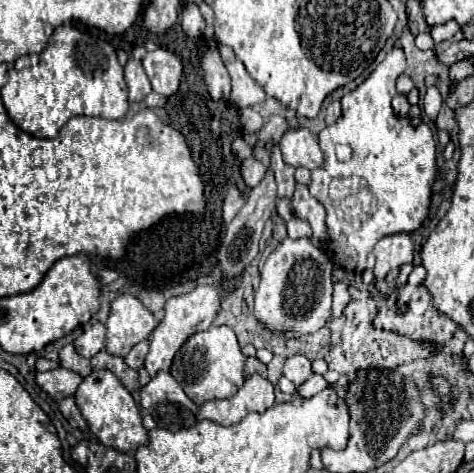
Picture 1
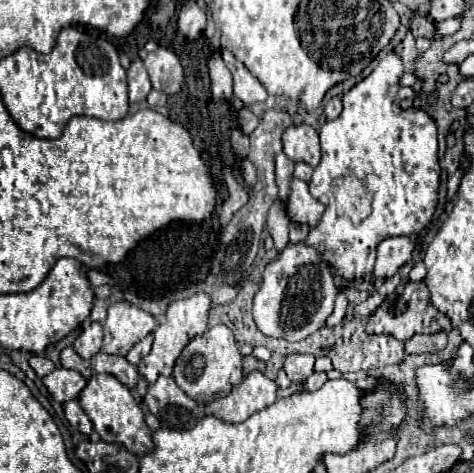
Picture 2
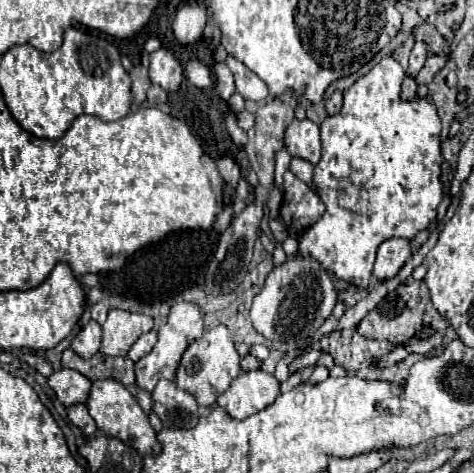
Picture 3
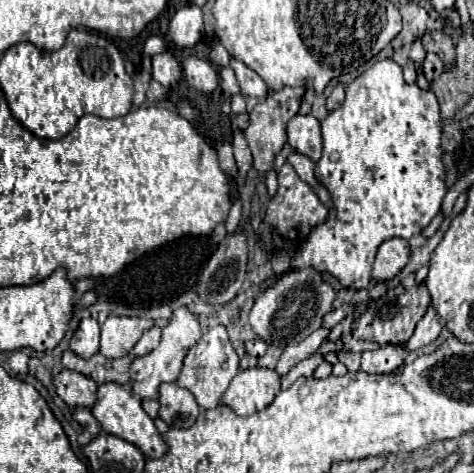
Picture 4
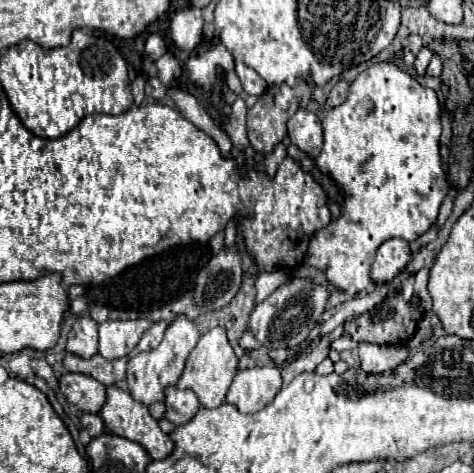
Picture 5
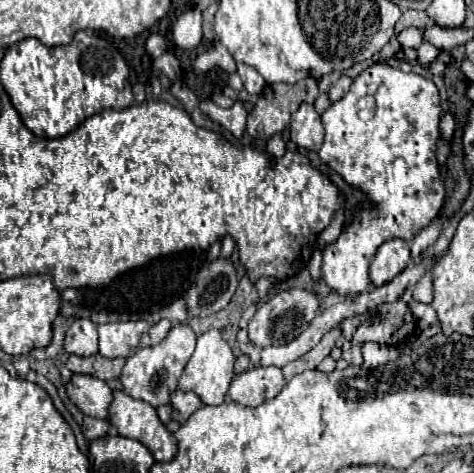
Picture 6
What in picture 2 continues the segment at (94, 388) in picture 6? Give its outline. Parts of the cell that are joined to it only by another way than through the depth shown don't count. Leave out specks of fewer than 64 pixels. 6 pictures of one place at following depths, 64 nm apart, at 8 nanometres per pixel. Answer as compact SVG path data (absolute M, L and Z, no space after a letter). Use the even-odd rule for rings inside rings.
M56 368L54 372L46 374L42 382L56 402L68 402L72 398L78 398L80 390L86 386L86 380L80 376L80 372L66 368Z

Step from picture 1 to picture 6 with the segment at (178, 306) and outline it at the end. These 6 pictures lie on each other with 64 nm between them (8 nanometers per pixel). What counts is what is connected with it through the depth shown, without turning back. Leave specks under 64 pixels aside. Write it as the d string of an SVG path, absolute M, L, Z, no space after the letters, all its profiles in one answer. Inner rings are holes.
M178 324L174 328L170 328L168 336L152 346L152 348L140 348L134 356L130 356L122 368L122 384L124 384L124 392L130 394L134 400L144 400L150 406L160 406L160 404L168 404L170 400L170 392L176 390L180 374L186 366L186 362L190 360L192 352L196 346L196 334L188 324Z

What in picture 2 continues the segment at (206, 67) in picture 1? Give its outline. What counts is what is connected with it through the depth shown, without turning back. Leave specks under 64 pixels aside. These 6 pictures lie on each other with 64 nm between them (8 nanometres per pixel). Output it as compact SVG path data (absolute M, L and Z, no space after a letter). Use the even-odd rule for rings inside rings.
M214 52L208 58L208 74L210 74L210 90L216 100L230 100L232 96L232 74L222 62L220 54Z

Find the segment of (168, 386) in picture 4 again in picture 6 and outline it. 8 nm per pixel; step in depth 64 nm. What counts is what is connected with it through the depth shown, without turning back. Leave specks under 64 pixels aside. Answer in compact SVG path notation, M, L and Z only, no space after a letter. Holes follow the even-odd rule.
M172 392L170 396L170 406L172 406L172 420L184 424L200 406L200 398L194 392Z

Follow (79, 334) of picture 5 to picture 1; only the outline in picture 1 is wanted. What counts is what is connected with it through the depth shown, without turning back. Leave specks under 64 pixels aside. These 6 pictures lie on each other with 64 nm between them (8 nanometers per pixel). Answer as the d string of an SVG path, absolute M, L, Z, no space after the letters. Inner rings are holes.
M94 322L90 324L76 340L74 340L74 346L76 346L76 352L80 352L80 356L84 358L92 358L96 352L100 352L106 344L106 326L100 324L100 322Z

